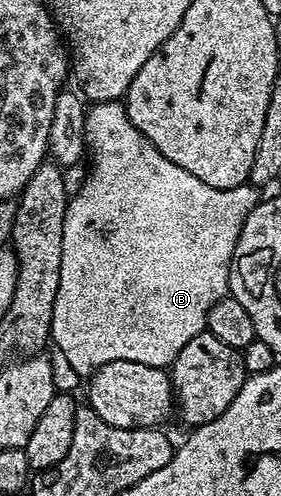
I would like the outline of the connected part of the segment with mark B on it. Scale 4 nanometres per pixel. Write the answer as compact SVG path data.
M122 100L117 101L97 101L87 109L87 122L85 123L86 148L89 150L89 161L91 157L91 174L83 181L83 186L79 190L74 190L73 196L67 202L67 210L65 211L65 223L63 224L63 238L61 239L61 283L57 291L57 299L53 303L53 323L51 324L51 340L50 344L54 348L65 355L69 359L70 366L80 375L90 375L98 371L101 367L105 367L105 363L117 363L118 361L128 361L129 363L145 363L149 367L157 367L158 369L167 369L175 362L177 355L181 351L181 347L185 347L185 343L189 343L189 339L193 339L193 335L204 332L207 328L207 312L209 307L213 307L213 303L217 303L221 298L228 296L229 293L229 271L231 270L231 260L233 259L233 251L237 247L237 239L241 235L241 227L245 227L245 219L249 215L249 211L254 205L258 205L261 200L260 190L256 186L248 183L246 185L238 185L232 189L218 189L217 187L209 187L209 183L201 183L201 179L197 179L197 175L189 175L189 171L177 167L177 163L169 163L169 159L165 159L165 155L161 155L161 151L157 151L157 147L153 147L153 143L149 143L149 139L145 139L145 135L141 135L141 131L137 131L137 127L133 127L133 123L127 114L126 104Z

